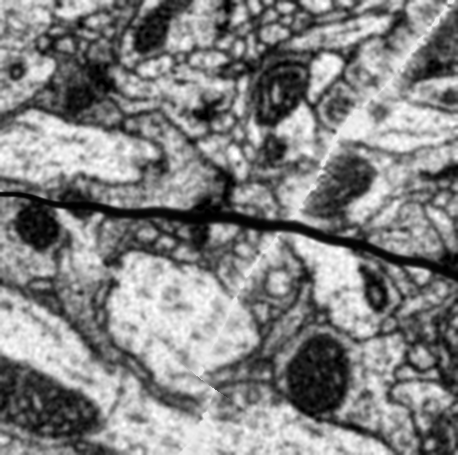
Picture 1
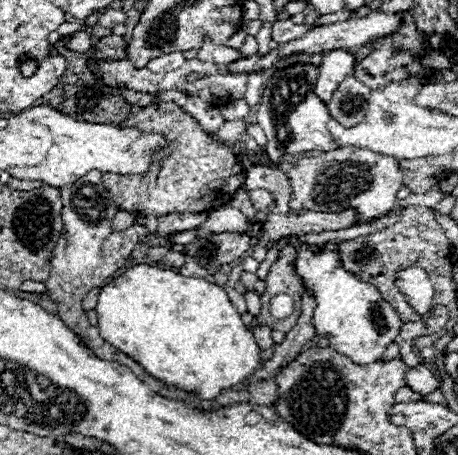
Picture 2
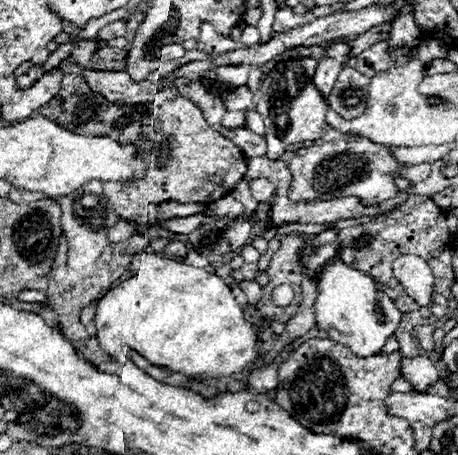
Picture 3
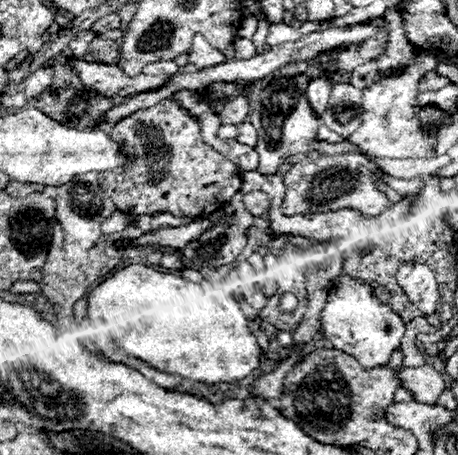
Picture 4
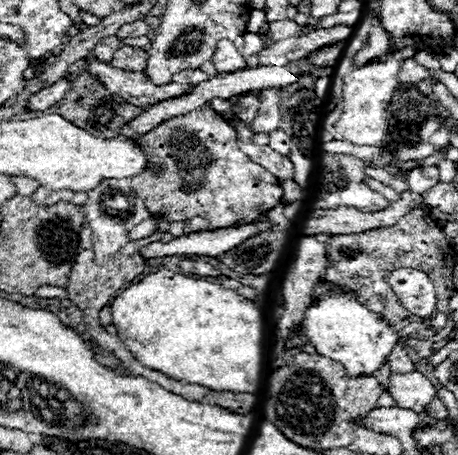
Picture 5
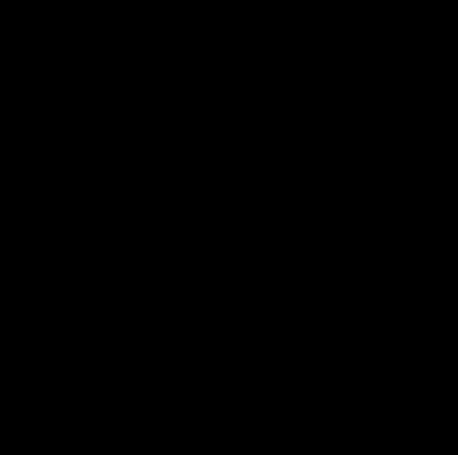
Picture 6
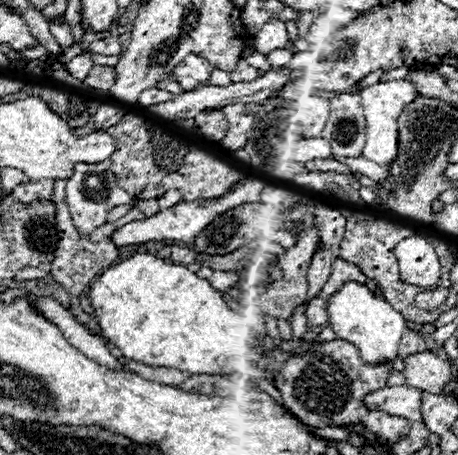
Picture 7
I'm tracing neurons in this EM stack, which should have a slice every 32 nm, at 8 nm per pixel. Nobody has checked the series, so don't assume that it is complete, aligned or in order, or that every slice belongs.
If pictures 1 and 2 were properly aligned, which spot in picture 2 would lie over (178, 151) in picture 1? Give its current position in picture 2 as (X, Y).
(191, 139)

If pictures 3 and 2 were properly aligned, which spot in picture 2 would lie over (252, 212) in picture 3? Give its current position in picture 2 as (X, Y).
(252, 223)

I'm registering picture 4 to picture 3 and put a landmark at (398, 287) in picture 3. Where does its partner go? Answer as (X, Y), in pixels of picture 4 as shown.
(404, 296)

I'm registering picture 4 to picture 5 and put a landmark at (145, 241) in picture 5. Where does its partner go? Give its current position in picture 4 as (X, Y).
(114, 234)

